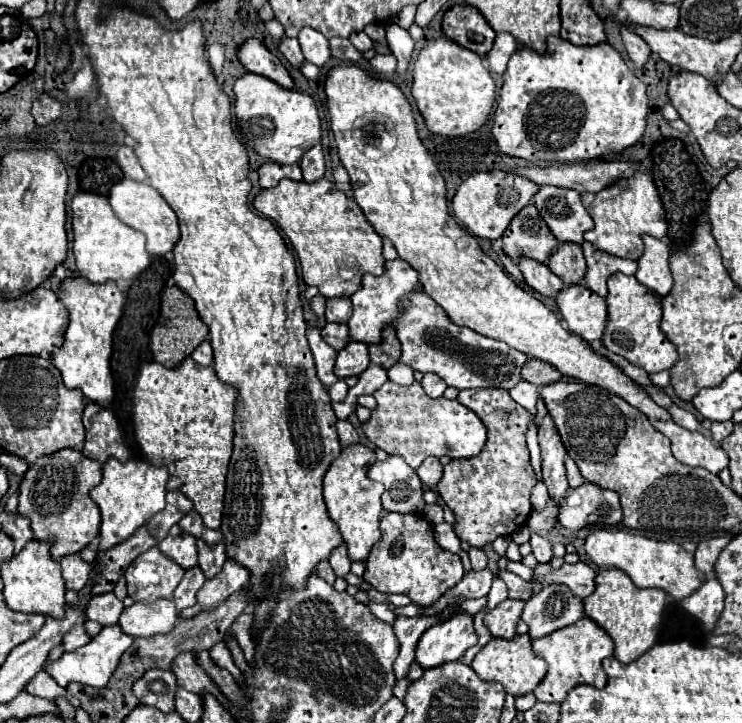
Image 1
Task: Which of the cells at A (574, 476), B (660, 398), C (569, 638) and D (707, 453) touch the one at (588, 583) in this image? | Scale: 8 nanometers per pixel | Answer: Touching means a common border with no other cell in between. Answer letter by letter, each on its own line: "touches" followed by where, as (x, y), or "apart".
A: apart
B: apart
C: apart
D: apart

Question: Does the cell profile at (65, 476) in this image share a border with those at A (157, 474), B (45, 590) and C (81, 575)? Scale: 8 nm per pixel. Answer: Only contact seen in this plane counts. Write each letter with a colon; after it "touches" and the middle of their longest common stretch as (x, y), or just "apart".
A: touches (96, 503)
B: touches (49, 547)
C: touches (68, 554)

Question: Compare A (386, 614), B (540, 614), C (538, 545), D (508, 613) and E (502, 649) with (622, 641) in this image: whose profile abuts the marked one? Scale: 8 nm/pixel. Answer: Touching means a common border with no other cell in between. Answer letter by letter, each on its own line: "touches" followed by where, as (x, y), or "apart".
A: apart
B: touches (582, 607)
C: apart
D: apart
E: apart

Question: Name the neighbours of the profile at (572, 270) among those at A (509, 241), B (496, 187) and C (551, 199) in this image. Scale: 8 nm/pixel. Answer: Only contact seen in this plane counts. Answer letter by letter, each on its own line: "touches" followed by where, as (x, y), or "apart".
A: touches (552, 253)
B: apart
C: touches (571, 243)

